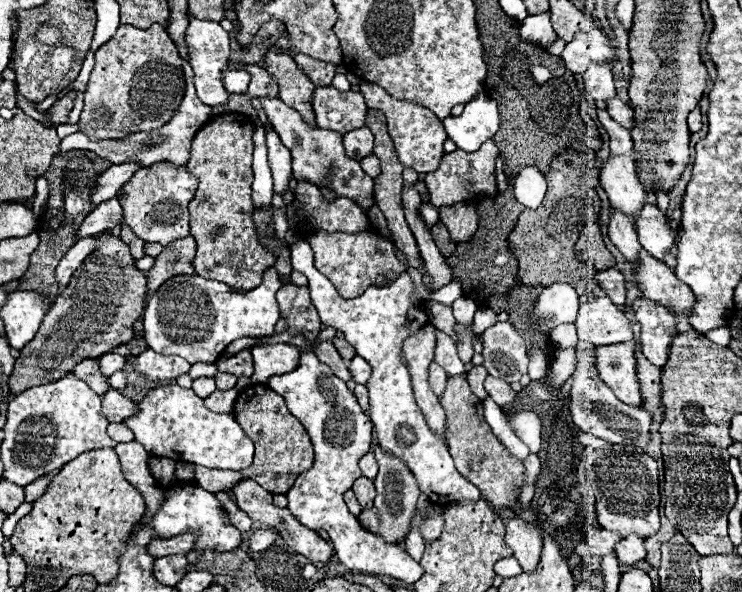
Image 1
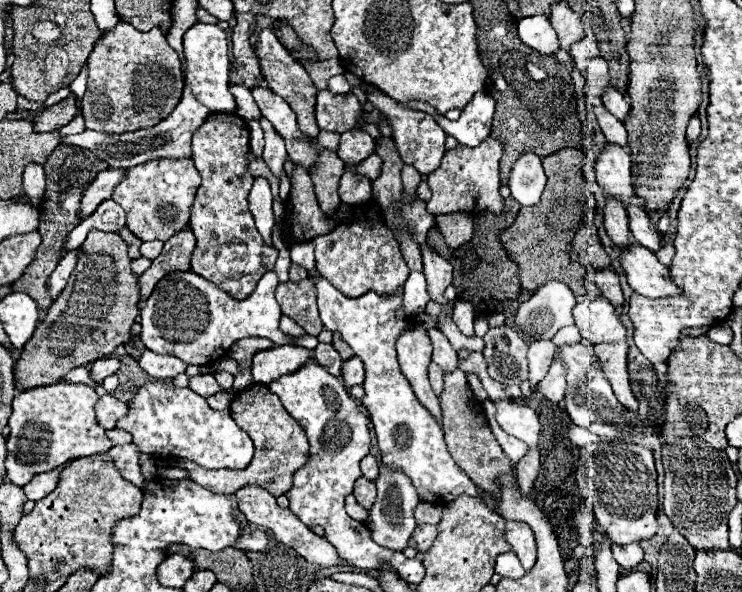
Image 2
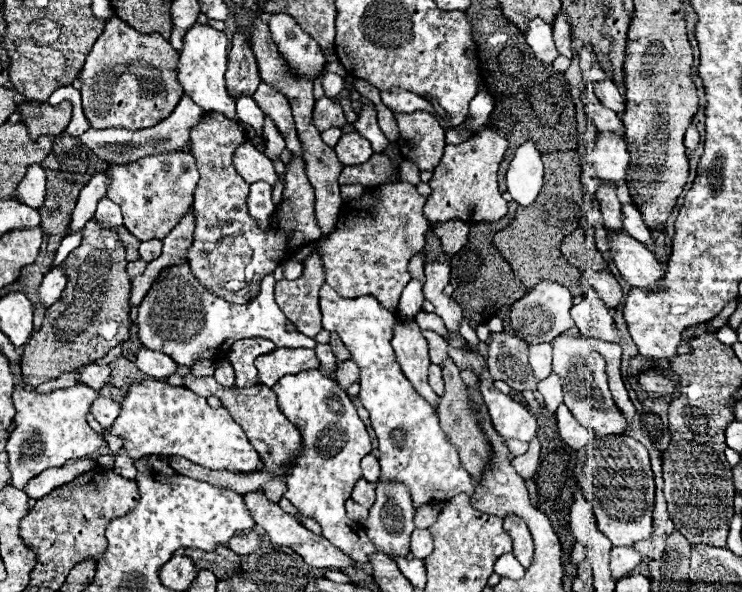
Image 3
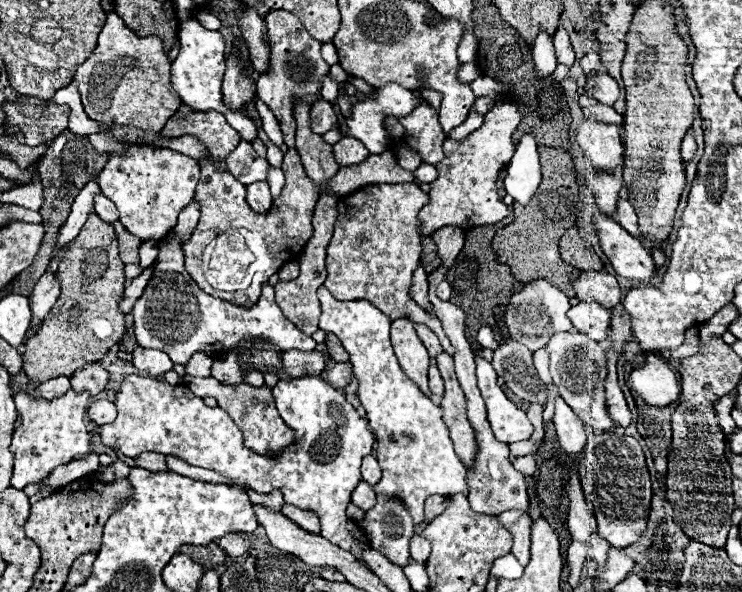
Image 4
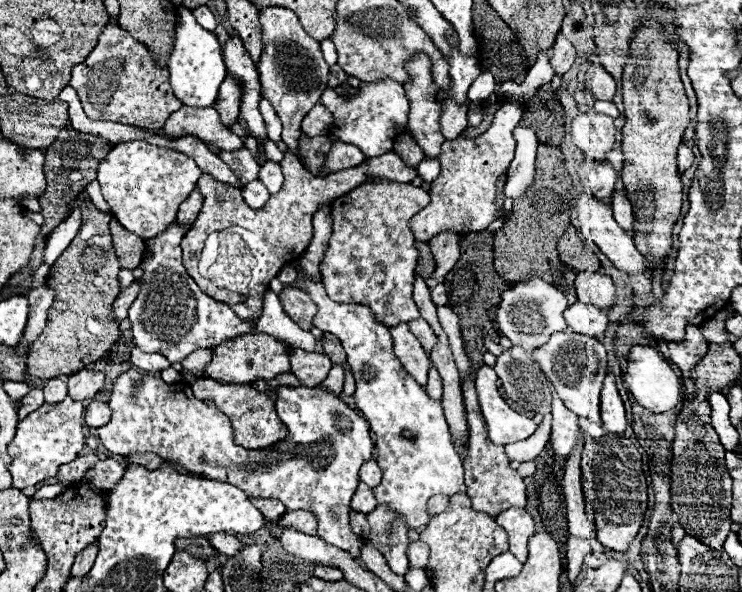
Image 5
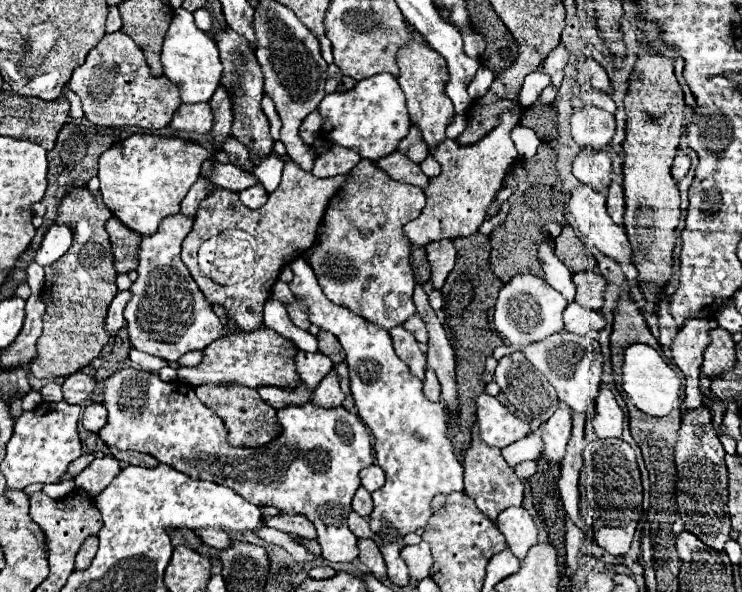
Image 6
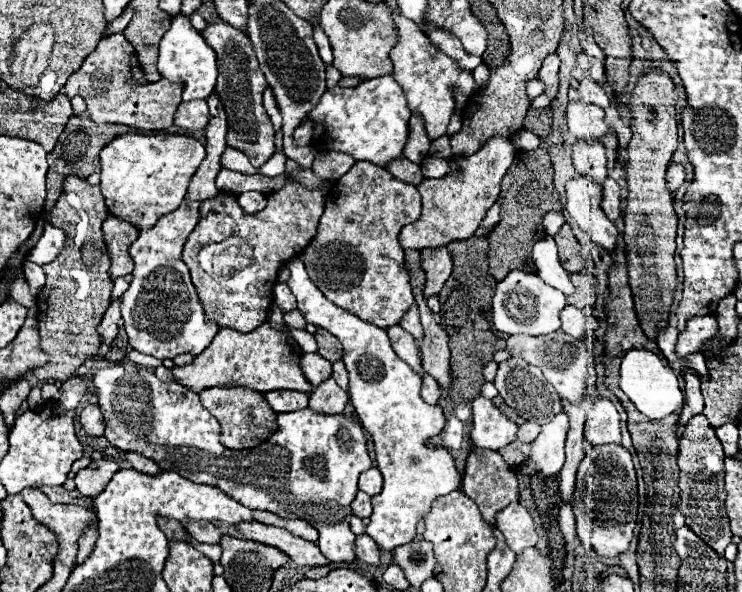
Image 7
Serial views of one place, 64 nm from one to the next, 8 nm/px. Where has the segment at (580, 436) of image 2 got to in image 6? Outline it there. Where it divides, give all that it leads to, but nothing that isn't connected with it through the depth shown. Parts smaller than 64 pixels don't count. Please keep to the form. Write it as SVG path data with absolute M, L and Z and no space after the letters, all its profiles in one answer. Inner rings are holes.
M558 404L558 410L546 424L544 430L544 450L542 454L550 460L560 464L566 452L566 444L572 436L572 412L566 404Z

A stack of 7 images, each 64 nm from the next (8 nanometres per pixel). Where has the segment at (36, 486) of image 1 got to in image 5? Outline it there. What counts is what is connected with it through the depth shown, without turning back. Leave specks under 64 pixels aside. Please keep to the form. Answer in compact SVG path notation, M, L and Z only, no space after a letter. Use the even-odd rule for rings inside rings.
M88 454L88 456L80 456L78 460L70 462L70 464L64 464L60 470L58 470L58 482L62 484L70 484L70 482L78 482L84 478L84 474L90 470L90 466L94 466L98 462L98 456L96 454Z

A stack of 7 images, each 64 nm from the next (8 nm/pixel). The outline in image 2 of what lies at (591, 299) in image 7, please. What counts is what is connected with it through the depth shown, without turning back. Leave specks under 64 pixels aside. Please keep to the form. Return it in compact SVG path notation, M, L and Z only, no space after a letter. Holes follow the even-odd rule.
M594 270L590 274L590 280L598 286L602 296L608 298L614 306L622 306L624 304L624 294L622 294L622 288L620 288L620 278L618 278L616 272L612 272L612 270Z

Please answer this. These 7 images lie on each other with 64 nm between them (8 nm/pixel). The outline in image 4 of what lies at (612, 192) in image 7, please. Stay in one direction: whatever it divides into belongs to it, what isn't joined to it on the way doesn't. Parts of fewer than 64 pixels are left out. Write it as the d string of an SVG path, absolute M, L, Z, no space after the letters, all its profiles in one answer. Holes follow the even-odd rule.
M618 200L618 224L626 232L630 232L634 238L638 238L638 240L644 238L642 232L640 232L640 228L638 228L638 216L636 216L636 212L630 206L628 200Z

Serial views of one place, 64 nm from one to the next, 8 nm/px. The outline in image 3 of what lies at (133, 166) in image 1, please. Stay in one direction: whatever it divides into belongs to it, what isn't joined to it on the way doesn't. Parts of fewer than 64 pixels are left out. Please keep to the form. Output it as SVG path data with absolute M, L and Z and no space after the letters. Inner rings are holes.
M98 174L98 176L92 176L92 180L82 188L82 192L80 192L80 196L78 196L78 204L76 204L74 214L72 214L70 234L76 232L76 230L80 230L90 218L94 218L96 204L98 204L100 198L106 196L110 182L112 182L110 176Z

